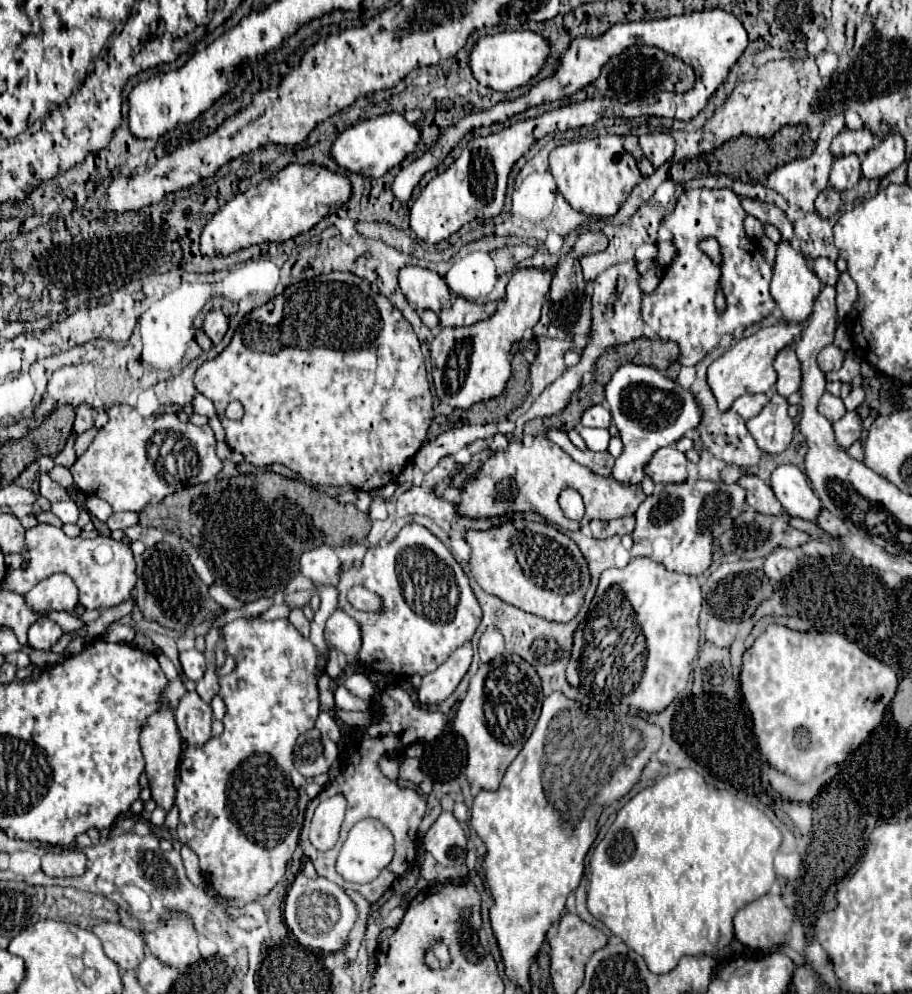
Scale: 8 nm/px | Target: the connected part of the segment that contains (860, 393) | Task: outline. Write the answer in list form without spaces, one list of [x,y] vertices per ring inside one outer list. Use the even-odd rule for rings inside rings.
[[[854,383],[848,397],[844,397],[844,405],[846,405],[848,411],[854,411],[862,403],[864,403],[864,389],[862,389],[860,383]]]

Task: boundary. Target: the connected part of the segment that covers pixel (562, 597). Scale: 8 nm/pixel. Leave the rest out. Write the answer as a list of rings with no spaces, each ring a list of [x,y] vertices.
[[[514,519],[500,523],[498,527],[488,531],[466,531],[466,543],[470,545],[472,575],[486,593],[496,595],[502,601],[548,621],[570,621],[580,611],[584,603],[584,593],[590,585],[588,563],[582,557],[578,545],[556,527],[528,519]]]

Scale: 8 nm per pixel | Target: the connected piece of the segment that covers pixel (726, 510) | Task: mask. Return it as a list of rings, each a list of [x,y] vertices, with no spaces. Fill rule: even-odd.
[[[696,481],[694,485],[690,483],[666,485],[658,495],[646,497],[646,501],[638,507],[636,529],[632,533],[634,547],[630,553],[632,557],[648,557],[664,565],[668,571],[686,573],[686,575],[702,575],[710,567],[712,553],[716,551],[714,537],[722,535],[726,529],[732,527],[732,521],[746,509],[744,499],[746,499],[746,493],[736,483],[726,485],[726,483],[712,483],[712,481]]]

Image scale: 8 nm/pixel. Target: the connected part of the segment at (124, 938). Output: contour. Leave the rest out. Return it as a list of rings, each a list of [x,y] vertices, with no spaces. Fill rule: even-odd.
[[[102,923],[92,927],[92,931],[100,937],[104,953],[116,961],[122,971],[136,969],[144,959],[146,945],[140,933],[116,923]]]

